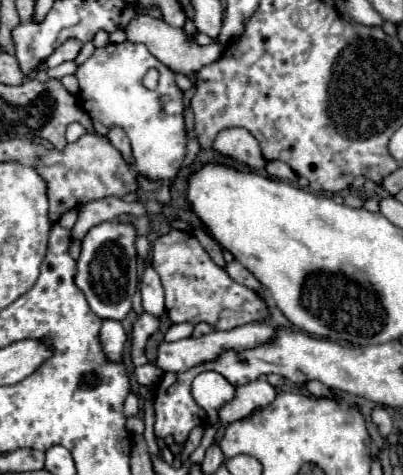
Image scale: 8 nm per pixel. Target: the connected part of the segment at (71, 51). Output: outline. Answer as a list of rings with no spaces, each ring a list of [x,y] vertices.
[[[69,39],[69,41],[65,41],[65,43],[45,61],[45,65],[47,65],[47,67],[57,67],[57,65],[61,65],[61,63],[65,63],[65,61],[73,61],[73,59],[79,55],[81,47],[83,47],[83,41],[79,41],[79,39]]]

